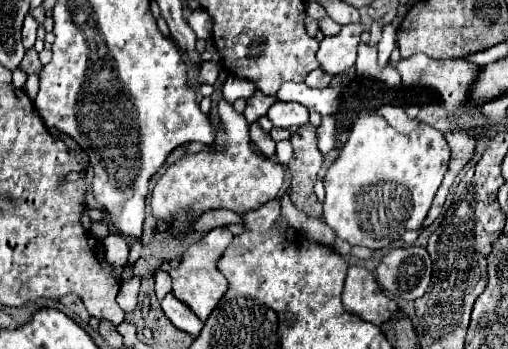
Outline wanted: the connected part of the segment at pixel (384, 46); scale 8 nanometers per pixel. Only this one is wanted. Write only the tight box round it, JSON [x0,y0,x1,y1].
[377,24,397,68]

